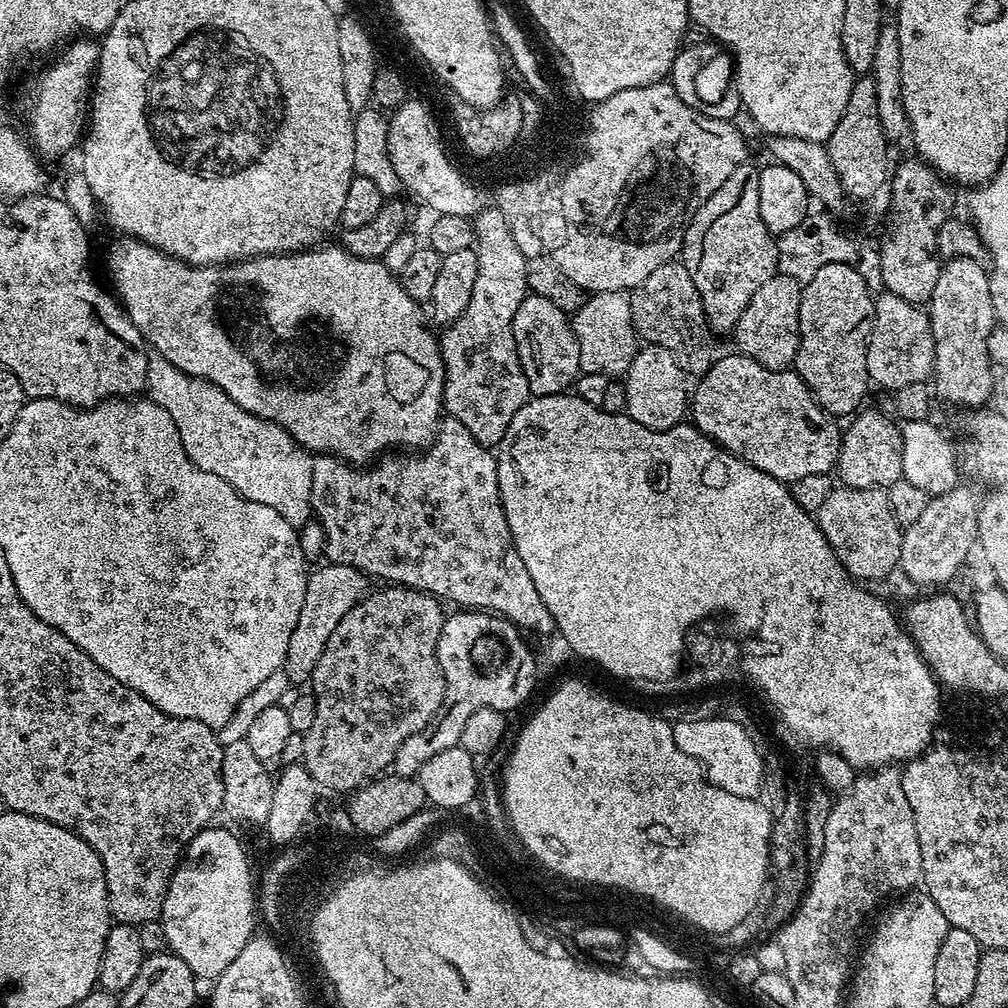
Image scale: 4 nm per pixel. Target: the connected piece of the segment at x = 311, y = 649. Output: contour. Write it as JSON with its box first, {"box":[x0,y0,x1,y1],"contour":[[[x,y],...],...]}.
{"box":[283,563,362,686],"contour":[[[321,563],[321,568],[312,568],[306,582],[306,598],[302,598],[302,610],[298,614],[298,622],[294,625],[294,634],[290,634],[290,644],[286,646],[286,658],[283,671],[293,685],[304,686],[311,681],[312,672],[316,668],[318,658],[322,658],[322,650],[326,650],[326,642],[330,642],[330,634],[334,634],[334,626],[350,614],[350,610],[362,598],[356,593],[356,579],[361,579],[361,572],[354,566]]]}

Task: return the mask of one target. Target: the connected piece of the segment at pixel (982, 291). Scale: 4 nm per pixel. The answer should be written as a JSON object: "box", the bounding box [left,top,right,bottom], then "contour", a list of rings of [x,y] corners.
{"box":[926,256,998,410],"contour":[[[956,256],[943,265],[938,274],[938,283],[934,285],[932,299],[926,305],[928,320],[932,323],[934,334],[934,392],[948,404],[961,404],[964,410],[979,409],[987,405],[994,391],[992,375],[994,369],[987,354],[987,338],[998,321],[990,298],[988,272],[980,266],[977,259]]]}

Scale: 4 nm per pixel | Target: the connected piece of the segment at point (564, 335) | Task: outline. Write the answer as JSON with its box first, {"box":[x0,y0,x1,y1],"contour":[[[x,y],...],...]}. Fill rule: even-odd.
{"box":[512,294,581,396],"contour":[[[535,294],[524,297],[522,306],[518,306],[518,314],[514,314],[512,337],[532,396],[559,396],[567,393],[576,376],[581,375],[579,344],[572,332],[569,317],[546,297]]]}

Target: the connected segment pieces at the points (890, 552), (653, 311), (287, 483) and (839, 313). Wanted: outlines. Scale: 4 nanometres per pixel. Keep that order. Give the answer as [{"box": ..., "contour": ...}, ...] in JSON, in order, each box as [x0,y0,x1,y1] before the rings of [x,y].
[{"box":[814,487,902,580],"contour":[[[837,487],[814,513],[814,519],[853,580],[884,580],[892,571],[897,571],[902,529],[890,510],[885,489]]]},{"box":[630,262,714,378],"contour":[[[669,262],[658,266],[640,285],[631,289],[630,310],[632,311],[632,324],[635,334],[641,341],[647,342],[651,347],[670,350],[674,354],[674,362],[689,377],[699,378],[712,369],[714,355],[712,356],[712,340],[714,334],[708,329],[704,307],[700,301],[698,290],[694,286],[694,278],[690,278],[690,270],[686,270],[683,262]]]},{"box":[146,355,313,530],"contour":[[[153,355],[148,361],[146,396],[158,406],[162,406],[166,414],[170,414],[174,426],[178,426],[182,450],[186,450],[190,462],[194,462],[198,470],[206,470],[206,474],[218,474],[222,482],[230,482],[234,491],[240,496],[245,496],[250,502],[258,502],[262,506],[278,510],[278,514],[282,514],[282,518],[286,518],[286,522],[290,522],[297,530],[309,523],[313,515],[310,498],[313,457],[297,444],[296,439],[286,429],[242,410],[238,402],[231,400],[209,380],[186,374],[157,355]]]},{"box":[794,264,873,418],"contour":[[[827,264],[810,278],[810,282],[800,290],[800,345],[796,355],[794,371],[804,379],[804,384],[812,391],[817,404],[833,418],[851,417],[861,407],[864,395],[870,389],[866,354],[868,353],[868,336],[872,333],[873,293],[869,292],[862,274],[849,264]]]}]

